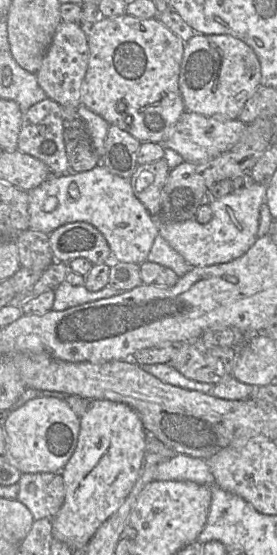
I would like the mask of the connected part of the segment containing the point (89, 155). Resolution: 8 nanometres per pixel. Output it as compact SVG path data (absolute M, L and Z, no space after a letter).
M62 106L63 137L70 171L85 172L101 162L75 107Z

